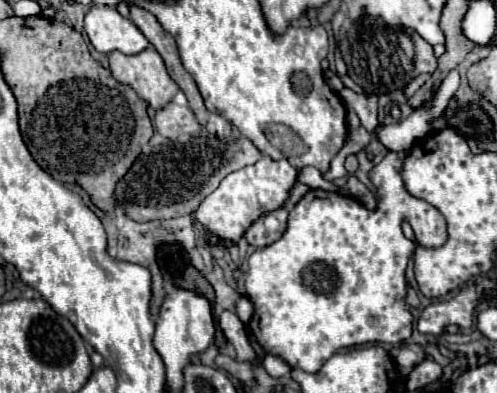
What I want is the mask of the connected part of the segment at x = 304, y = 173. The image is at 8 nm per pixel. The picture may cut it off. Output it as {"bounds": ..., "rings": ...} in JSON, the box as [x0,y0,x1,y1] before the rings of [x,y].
{"bounds":[299,167,341,191],"rings":[[[305,167],[299,171],[301,181],[305,181],[305,185],[309,185],[309,189],[323,189],[323,191],[341,191],[339,185],[335,185],[333,181],[323,179],[323,175],[315,169],[315,167]]]}

